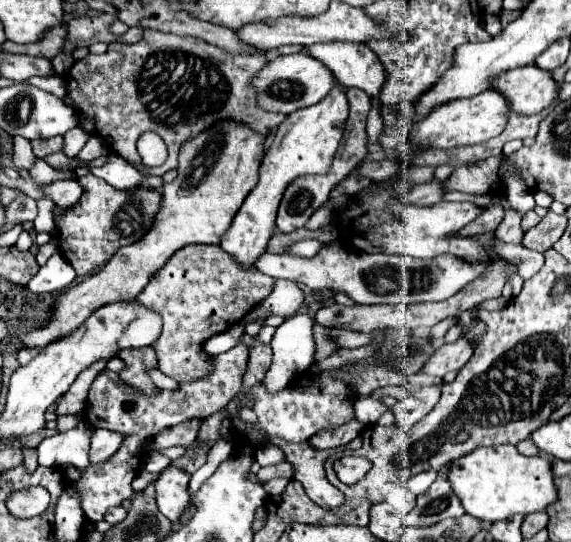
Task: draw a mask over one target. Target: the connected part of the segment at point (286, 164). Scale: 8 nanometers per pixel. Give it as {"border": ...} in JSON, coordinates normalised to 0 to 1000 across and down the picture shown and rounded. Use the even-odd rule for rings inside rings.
{"border":[[[587,155],[562,188],[506,210],[503,221],[489,232],[482,258],[454,310],[450,343],[433,358],[426,380],[415,387],[401,424],[391,432],[384,450],[387,461],[394,461],[426,494],[447,494],[450,476],[464,469],[468,446],[482,428],[482,399],[499,347],[531,321],[569,321],[580,310],[583,288],[601,255],[608,210],[608,177],[594,155]]]}

